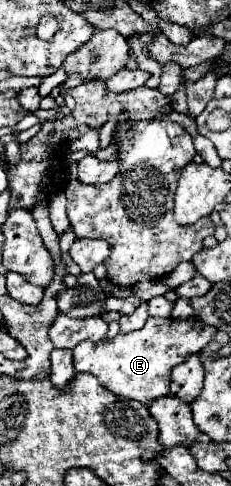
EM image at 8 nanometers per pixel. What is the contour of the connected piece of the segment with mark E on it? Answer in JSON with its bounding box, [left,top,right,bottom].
[73,318,215,404]

